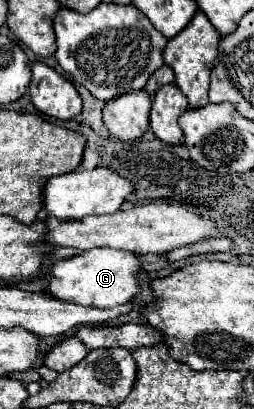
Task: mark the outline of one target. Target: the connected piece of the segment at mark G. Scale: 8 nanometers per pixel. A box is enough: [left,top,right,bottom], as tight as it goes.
[46,249,140,309]

